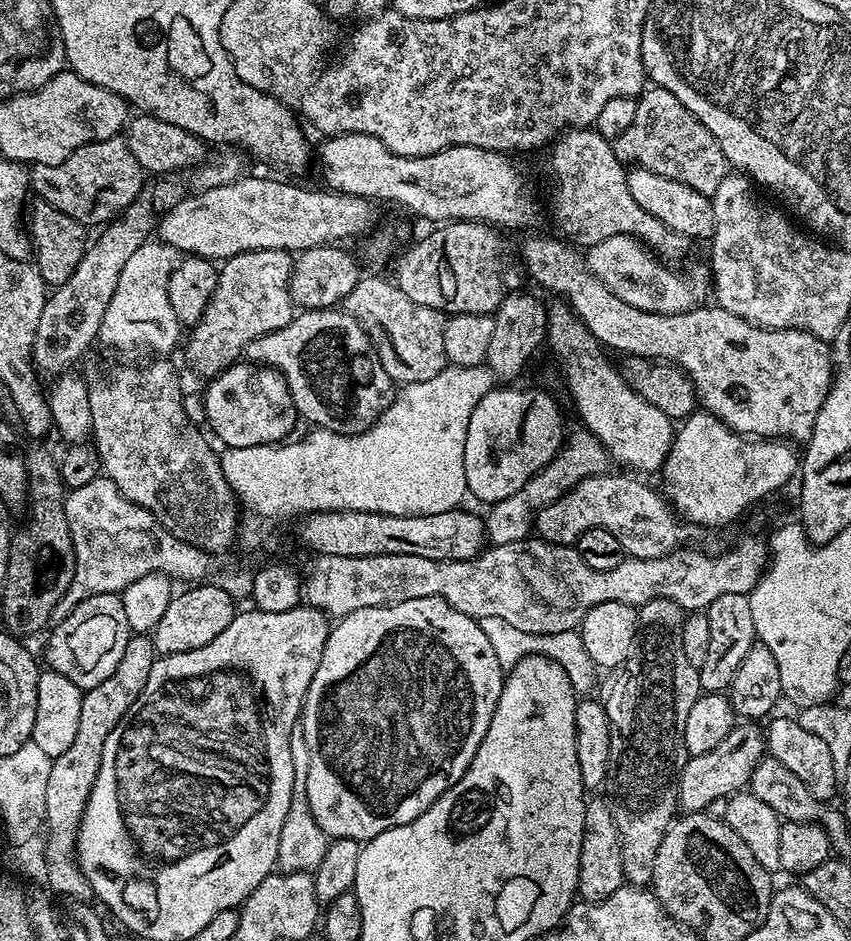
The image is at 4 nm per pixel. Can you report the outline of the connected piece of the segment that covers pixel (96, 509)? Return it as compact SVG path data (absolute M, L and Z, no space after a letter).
M100 474L86 486L78 486L65 495L66 522L70 522L70 538L74 542L74 578L66 594L55 607L53 617L62 621L86 598L94 594L120 594L130 582L146 578L151 572L161 572L173 581L204 582L212 572L213 557L182 542L150 510L130 502L107 476Z

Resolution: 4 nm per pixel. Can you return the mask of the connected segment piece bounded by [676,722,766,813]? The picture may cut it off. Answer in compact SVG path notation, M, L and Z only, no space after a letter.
M740 722L714 750L706 754L689 756L676 781L676 798L685 813L707 810L710 802L718 798L733 797L751 781L752 772L766 756L765 729L756 722Z

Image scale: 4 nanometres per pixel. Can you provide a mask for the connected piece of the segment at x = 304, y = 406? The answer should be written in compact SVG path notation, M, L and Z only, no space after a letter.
M335 307L300 310L292 321L244 347L251 363L275 368L283 376L297 413L316 428L357 436L392 405L394 383L363 326Z

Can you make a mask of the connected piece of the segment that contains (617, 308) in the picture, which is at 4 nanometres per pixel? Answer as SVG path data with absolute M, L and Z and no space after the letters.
M552 236L530 237L524 244L523 267L526 272L528 267L529 274L546 291L556 295L553 297L571 306L577 318L586 326L586 330L590 330L597 345L605 344L624 356L641 356L656 362L675 364L692 380L696 399L702 405L703 411L714 414L727 428L742 436L807 442L814 430L818 410L822 410L822 402L832 389L832 354L825 341L797 328L760 328L719 306L697 306L673 316L638 310L630 306L630 302L622 302L618 294L610 291L588 269L587 259L575 247L569 246L563 239L560 240L555 240Z

